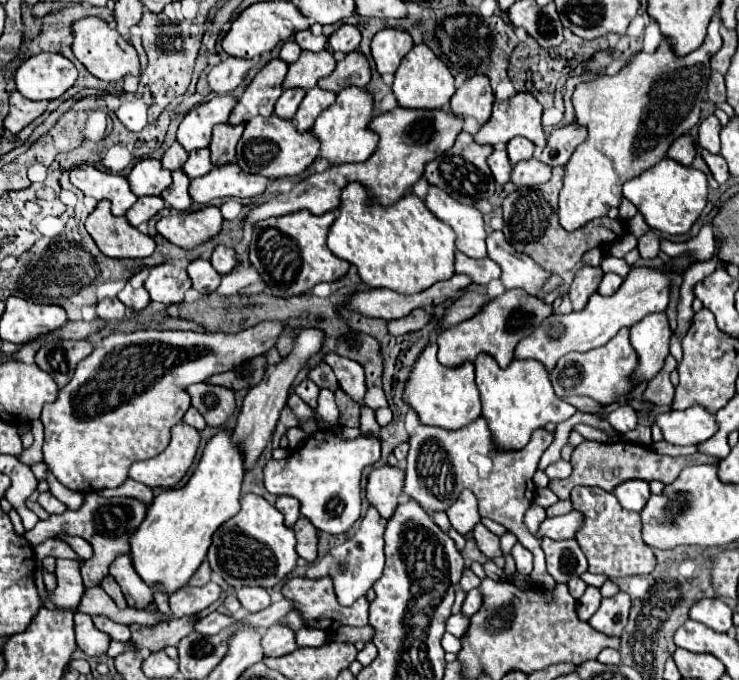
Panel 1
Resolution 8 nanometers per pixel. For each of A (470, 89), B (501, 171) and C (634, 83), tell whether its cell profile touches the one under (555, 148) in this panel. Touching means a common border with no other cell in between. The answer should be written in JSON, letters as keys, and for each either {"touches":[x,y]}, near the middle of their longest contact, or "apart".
{"A":"apart","B":"apart","C":{"touches":[579,142]}}

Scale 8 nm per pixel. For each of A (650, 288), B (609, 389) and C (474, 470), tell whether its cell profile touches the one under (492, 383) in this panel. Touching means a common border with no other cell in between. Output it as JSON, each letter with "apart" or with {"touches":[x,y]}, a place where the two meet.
{"A":{"touches":[534,360]},"B":{"touches":[552,386]},"C":{"touches":[506,449]}}

